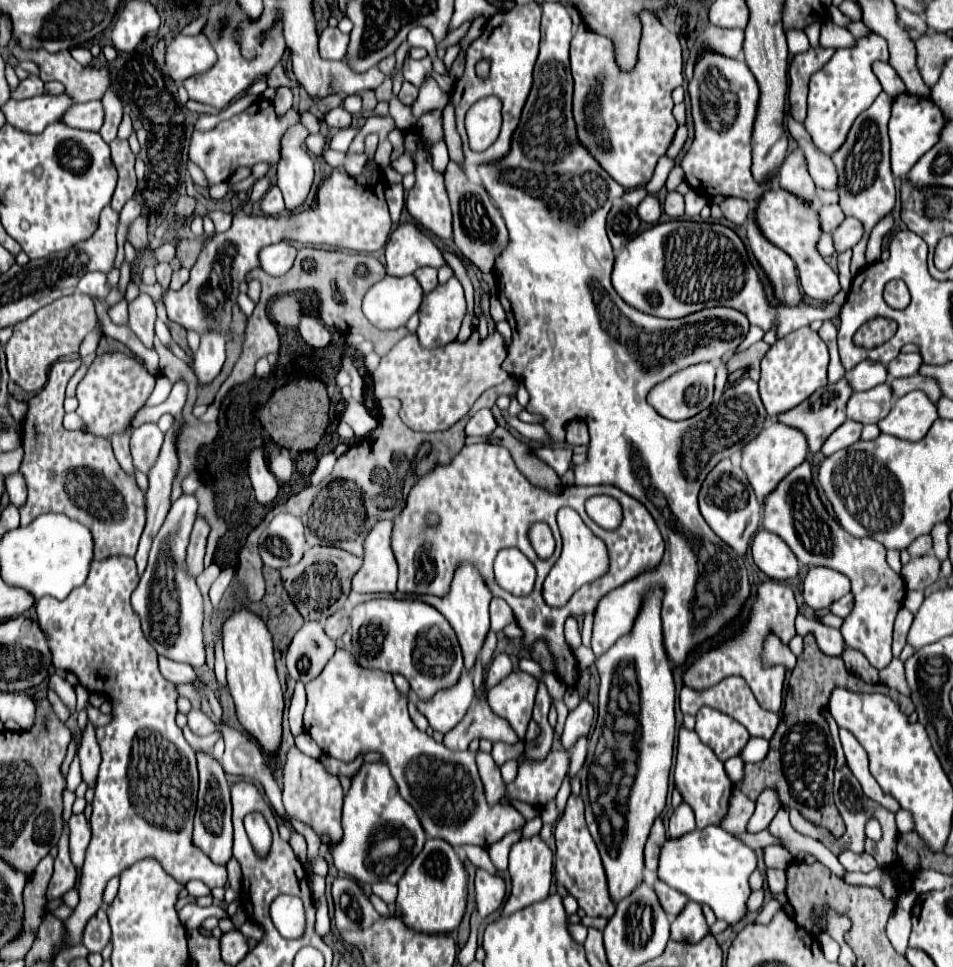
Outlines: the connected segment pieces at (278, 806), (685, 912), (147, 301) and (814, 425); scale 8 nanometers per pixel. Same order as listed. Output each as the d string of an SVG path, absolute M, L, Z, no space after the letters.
M243 732L225 736L225 754L221 758L221 766L227 774L251 776L251 778L259 780L263 784L275 812L281 818L285 816L285 808L281 802L281 788L275 784L271 772L265 768L261 750L259 750L257 742L253 742L251 736L247 736Z
M687 902L687 906L681 910L681 914L671 924L671 938L699 942L705 934L709 934L709 926L701 912L701 904Z
M139 294L133 302L129 302L127 326L147 348L153 348L153 336L155 336L153 324L155 324L155 304L149 294Z
M839 380L835 384L827 384L819 390L815 390L805 402L801 402L799 406L791 408L791 410L785 410L781 412L779 416L767 416L767 420L777 420L785 426L791 426L791 428L797 428L799 432L805 434L807 438L807 446L809 446L809 452L815 454L821 450L821 442L825 442L825 438L837 428L841 426L841 422L845 422L845 402L849 400L851 396L851 390L849 390L849 384L845 380Z

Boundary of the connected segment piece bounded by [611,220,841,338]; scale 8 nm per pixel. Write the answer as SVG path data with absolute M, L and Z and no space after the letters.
M673 220L641 232L615 254L611 284L631 308L657 318L683 318L703 308L729 306L743 312L751 324L763 330L769 330L777 322L779 338L813 320L833 320L841 310L835 302L818 308L769 304L741 238L731 228L715 222Z

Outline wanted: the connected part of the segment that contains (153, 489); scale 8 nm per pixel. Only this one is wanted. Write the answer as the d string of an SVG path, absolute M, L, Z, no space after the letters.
M169 430L165 434L165 442L161 446L161 452L151 466L147 478L149 478L149 488L147 488L147 524L139 542L139 550L135 554L135 562L139 575L143 574L147 566L147 556L151 550L151 542L155 534L159 532L167 512L169 512L169 494L171 494L171 482L177 474L177 450L175 450L175 434L177 430Z

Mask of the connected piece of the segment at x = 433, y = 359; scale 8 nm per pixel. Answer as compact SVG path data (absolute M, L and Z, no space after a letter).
M473 332L471 338L463 344L451 342L441 348L425 350L415 334L407 334L399 340L385 356L377 370L371 374L373 378L373 396L375 398L399 398L401 420L419 432L439 432L453 426L459 418L463 418L473 402L491 386L497 386L509 378L509 374L501 368L507 356L503 338L499 332L487 336L479 342L479 334Z

